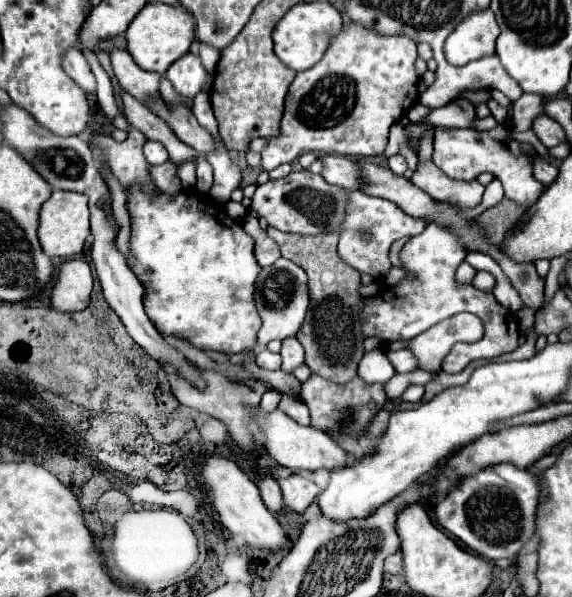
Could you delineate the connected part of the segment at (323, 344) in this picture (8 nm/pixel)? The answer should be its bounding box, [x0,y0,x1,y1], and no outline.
[267,228,365,384]

